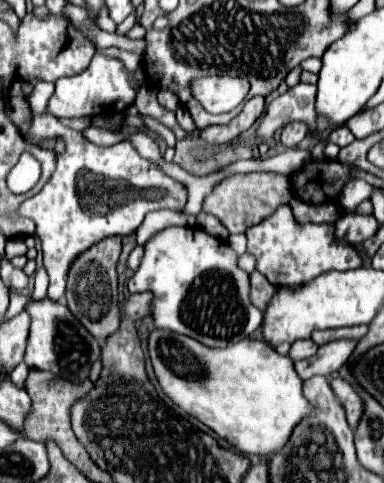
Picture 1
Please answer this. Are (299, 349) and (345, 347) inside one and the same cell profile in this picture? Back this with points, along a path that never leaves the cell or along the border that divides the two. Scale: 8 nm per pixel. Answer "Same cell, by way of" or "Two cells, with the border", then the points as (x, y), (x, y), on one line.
Two cells, with the border (294, 361), (311, 358), (311, 356), (314, 356), (317, 353), (318, 346)

